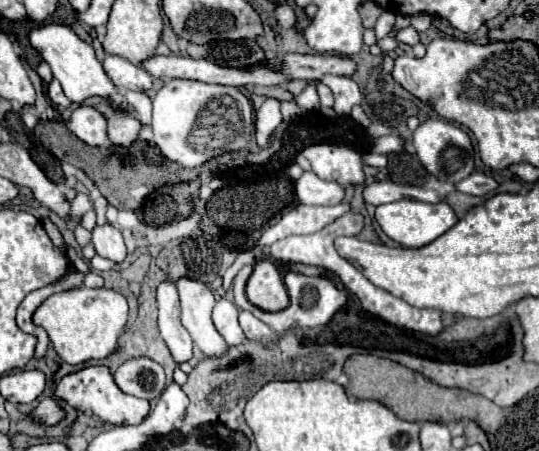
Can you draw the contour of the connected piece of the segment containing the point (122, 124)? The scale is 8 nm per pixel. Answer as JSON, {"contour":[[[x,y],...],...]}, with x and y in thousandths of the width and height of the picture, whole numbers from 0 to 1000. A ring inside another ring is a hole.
{"contour":[[[184,213],[161,217],[154,231],[173,235],[176,244],[184,244],[199,262],[199,306],[206,310],[206,319],[236,328],[254,310],[262,275],[250,257],[243,257],[236,248],[224,248],[224,244],[213,244],[202,231],[202,222],[184,217]]]}

